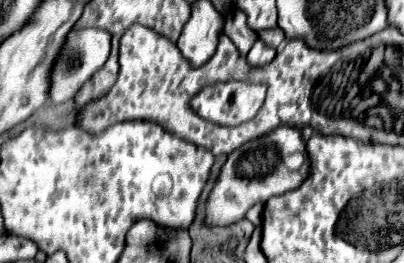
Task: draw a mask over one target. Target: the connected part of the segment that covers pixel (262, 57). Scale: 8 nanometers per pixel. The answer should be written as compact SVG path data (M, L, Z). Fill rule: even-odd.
M256 41L254 43L254 47L250 49L250 53L248 53L248 63L252 63L252 65L266 65L266 63L270 63L272 59L274 59L274 55L276 55L276 51L272 49L272 47L268 47L264 41Z

